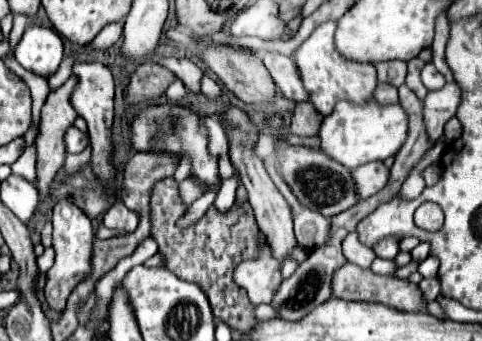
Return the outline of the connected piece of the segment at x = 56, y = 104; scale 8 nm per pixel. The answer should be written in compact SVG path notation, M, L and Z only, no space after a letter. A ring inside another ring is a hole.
M71 75L59 89L49 93L49 97L43 105L43 111L41 111L41 131L39 131L39 137L37 137L37 177L39 177L37 189L39 189L41 195L45 195L49 191L49 185L51 185L53 177L61 169L61 163L67 155L67 151L65 151L65 133L75 123L75 119L79 117L77 111L71 105L71 93L73 93L75 85L77 85L77 77Z

